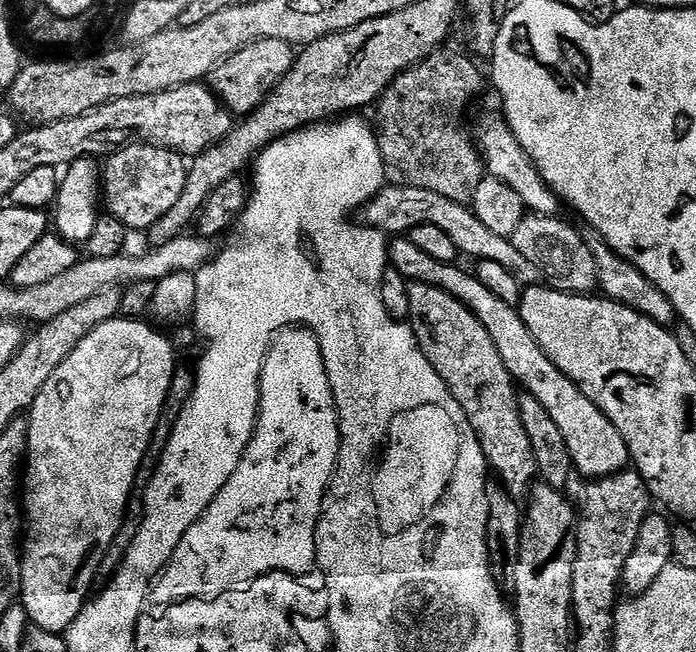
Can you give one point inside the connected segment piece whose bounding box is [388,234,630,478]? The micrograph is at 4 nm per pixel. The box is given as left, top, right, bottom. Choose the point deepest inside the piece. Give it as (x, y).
(596, 448)

